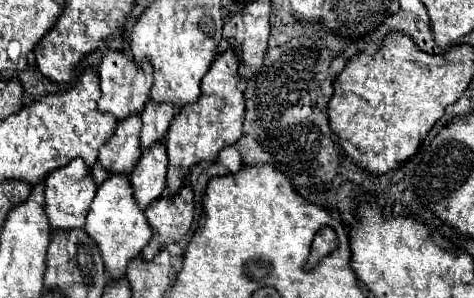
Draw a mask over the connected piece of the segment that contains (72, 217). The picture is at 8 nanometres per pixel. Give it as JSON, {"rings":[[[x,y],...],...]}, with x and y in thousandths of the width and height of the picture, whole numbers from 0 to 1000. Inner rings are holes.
{"rings":[[[146,544],[129,570],[112,570],[95,597],[95,718],[103,732],[108,772],[162,772],[179,758],[179,725],[188,705],[192,671],[200,664],[200,611],[192,577],[179,570],[179,544]]]}

